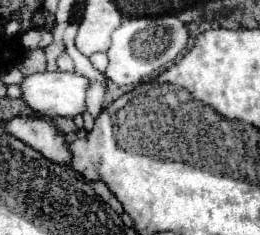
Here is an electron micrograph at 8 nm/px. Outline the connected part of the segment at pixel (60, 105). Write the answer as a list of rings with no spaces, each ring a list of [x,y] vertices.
[[[42,72],[22,80],[24,102],[42,116],[78,116],[86,112],[90,78],[78,72]]]

